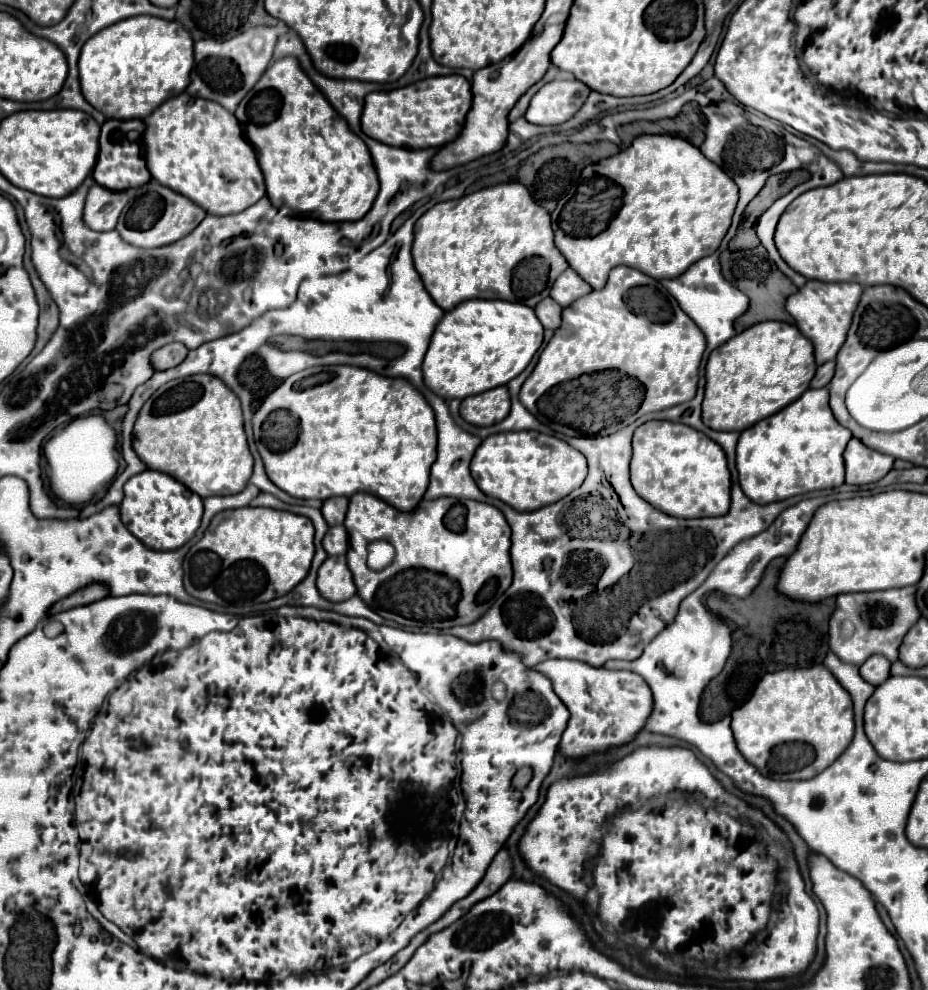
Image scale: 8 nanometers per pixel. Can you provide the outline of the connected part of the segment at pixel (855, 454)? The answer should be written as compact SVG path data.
M851 439L845 449L845 483L867 485L885 477L893 467L893 457L865 447L859 439Z

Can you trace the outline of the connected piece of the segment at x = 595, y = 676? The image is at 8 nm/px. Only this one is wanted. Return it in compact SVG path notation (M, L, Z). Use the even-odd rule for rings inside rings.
M549 659L533 669L551 679L553 691L571 713L559 743L559 753L565 759L585 759L593 753L605 753L631 743L651 715L651 689L637 673L609 671L605 667L595 669L583 661L571 659Z

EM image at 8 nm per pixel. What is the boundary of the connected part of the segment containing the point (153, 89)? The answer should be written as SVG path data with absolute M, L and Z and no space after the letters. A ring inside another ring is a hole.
M151 15L123 19L91 37L79 57L79 81L87 101L107 119L145 119L163 101L183 93L193 69L193 39L177 23Z

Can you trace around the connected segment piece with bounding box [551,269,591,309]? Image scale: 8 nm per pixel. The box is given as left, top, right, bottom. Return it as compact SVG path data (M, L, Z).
M565 269L565 273L559 275L559 279L555 281L555 285L551 289L551 299L557 301L565 309L579 297L587 295L589 291L591 291L591 287L573 269Z

